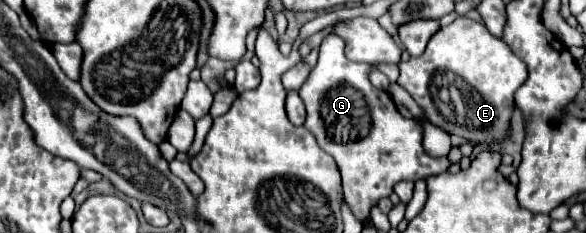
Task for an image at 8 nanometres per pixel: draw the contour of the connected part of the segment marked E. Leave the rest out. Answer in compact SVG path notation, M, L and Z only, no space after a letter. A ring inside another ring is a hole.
M457 17L451 25L441 27L429 41L421 57L411 57L405 63L399 63L401 75L397 83L405 87L417 105L423 109L425 117L443 129L449 135L459 135L471 145L503 143L511 137L511 117L515 111L513 95L527 79L527 65L513 55L513 51L497 37L493 37L483 23L477 23L467 17Z

